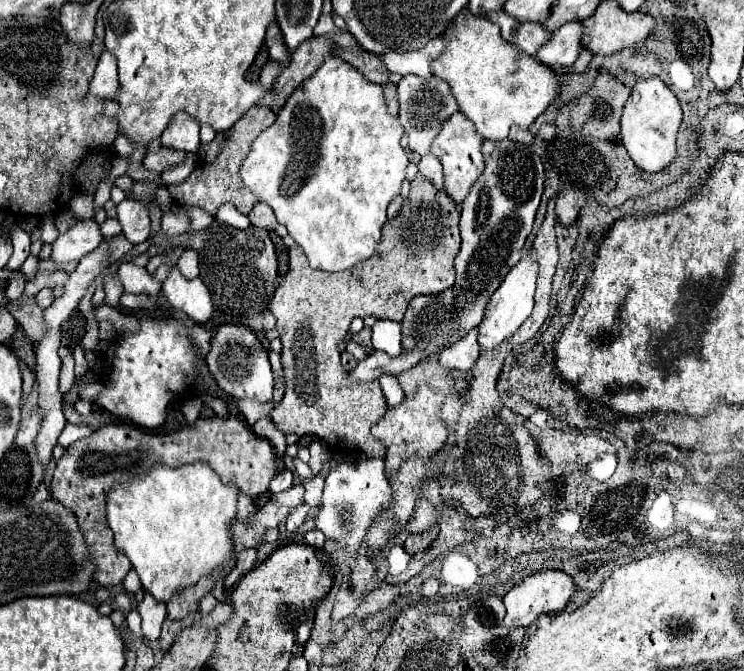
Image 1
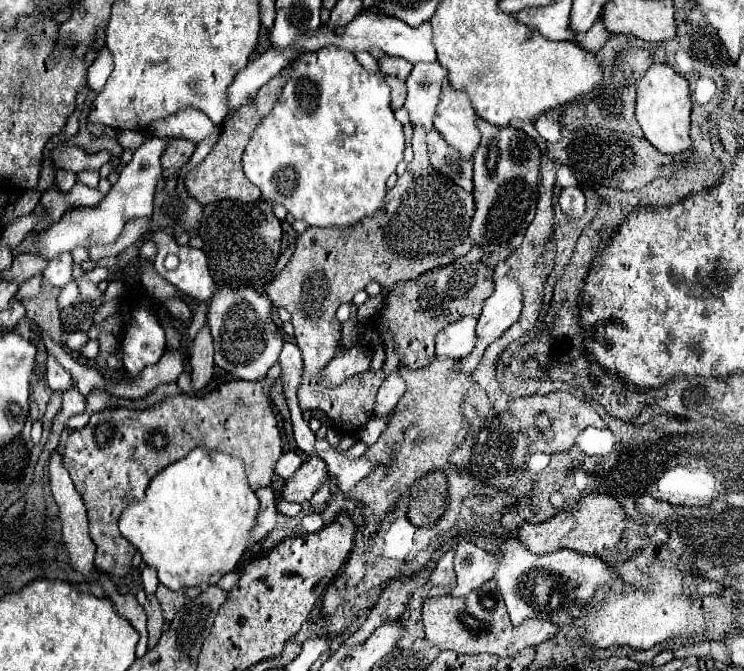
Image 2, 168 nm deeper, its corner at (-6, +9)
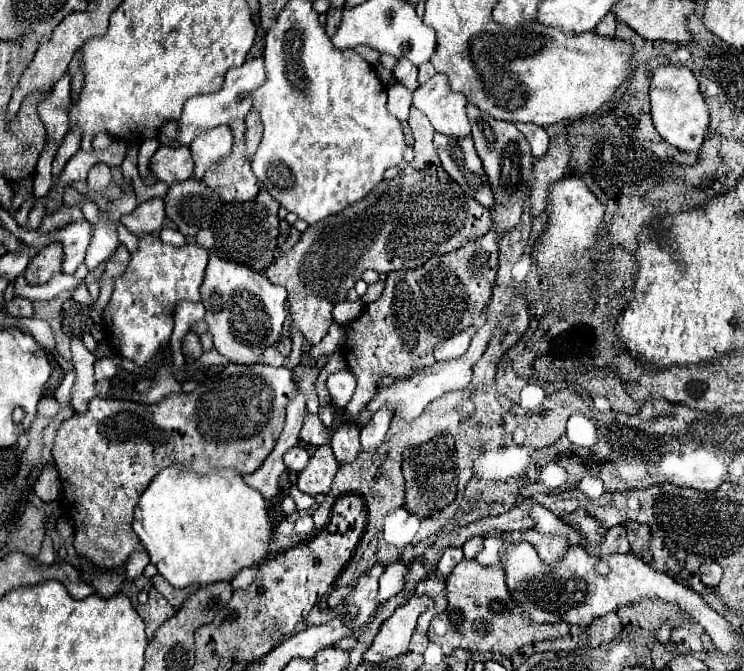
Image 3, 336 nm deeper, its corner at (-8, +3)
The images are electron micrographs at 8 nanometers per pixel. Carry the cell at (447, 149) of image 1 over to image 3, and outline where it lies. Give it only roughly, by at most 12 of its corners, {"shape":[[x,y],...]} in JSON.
{"shape":[[436,73],[414,91],[436,133],[470,135],[466,97]]}

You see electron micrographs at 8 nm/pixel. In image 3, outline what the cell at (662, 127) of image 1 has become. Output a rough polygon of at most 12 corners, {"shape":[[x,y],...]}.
{"shape":[[664,65],[650,117],[668,145],[700,149],[708,107],[690,69]]}

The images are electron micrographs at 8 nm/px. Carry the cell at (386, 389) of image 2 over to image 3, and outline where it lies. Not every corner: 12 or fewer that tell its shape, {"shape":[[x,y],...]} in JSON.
{"shape":[[378,409],[360,431],[362,451],[376,449],[390,427],[392,409]]}

